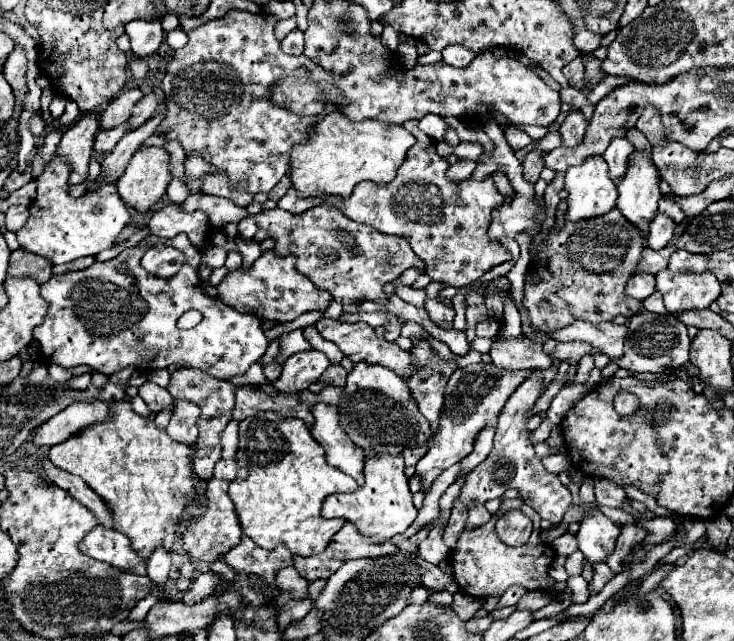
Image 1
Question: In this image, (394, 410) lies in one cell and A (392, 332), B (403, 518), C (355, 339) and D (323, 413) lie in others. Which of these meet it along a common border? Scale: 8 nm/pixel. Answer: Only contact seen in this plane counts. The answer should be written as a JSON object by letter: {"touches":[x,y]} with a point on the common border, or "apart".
{"A":"apart","B":{"touches":[384,454]},"C":{"touches":[383,366]},"D":{"touches":[347,433]}}

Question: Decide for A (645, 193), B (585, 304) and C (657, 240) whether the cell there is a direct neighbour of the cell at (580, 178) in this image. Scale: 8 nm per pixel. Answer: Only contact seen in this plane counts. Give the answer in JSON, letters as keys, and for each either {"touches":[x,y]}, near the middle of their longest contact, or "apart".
{"A":{"touches":[617,195]},"B":{"touches":[591,218]},"C":"apart"}

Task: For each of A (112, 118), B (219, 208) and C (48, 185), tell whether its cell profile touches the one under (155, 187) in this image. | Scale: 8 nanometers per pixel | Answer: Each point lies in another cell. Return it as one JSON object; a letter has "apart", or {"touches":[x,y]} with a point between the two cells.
{"A":"apart","B":"apart","C":{"touches":[121,197]}}

